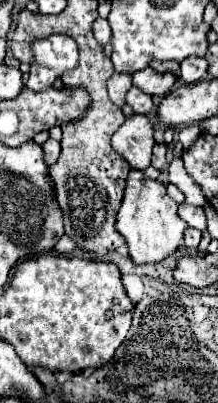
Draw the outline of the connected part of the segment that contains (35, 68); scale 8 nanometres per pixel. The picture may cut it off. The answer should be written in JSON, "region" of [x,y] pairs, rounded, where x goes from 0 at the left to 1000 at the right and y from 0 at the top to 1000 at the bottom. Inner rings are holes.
{"region":[[[234,87],[216,97],[151,102],[151,132],[161,151],[142,156],[133,196],[115,206],[142,226],[206,226],[234,216],[289,176],[344,166],[362,136],[344,102],[298,87]]]}

